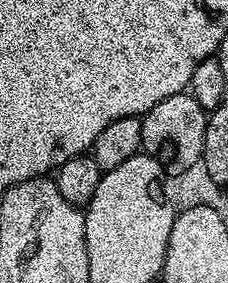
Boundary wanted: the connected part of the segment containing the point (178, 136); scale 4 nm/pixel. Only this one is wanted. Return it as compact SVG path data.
M178 92L165 98L165 102L157 102L157 106L153 106L153 110L142 117L142 151L154 156L168 173L188 170L189 166L203 158L208 115L208 109L202 108L197 98L187 92Z

